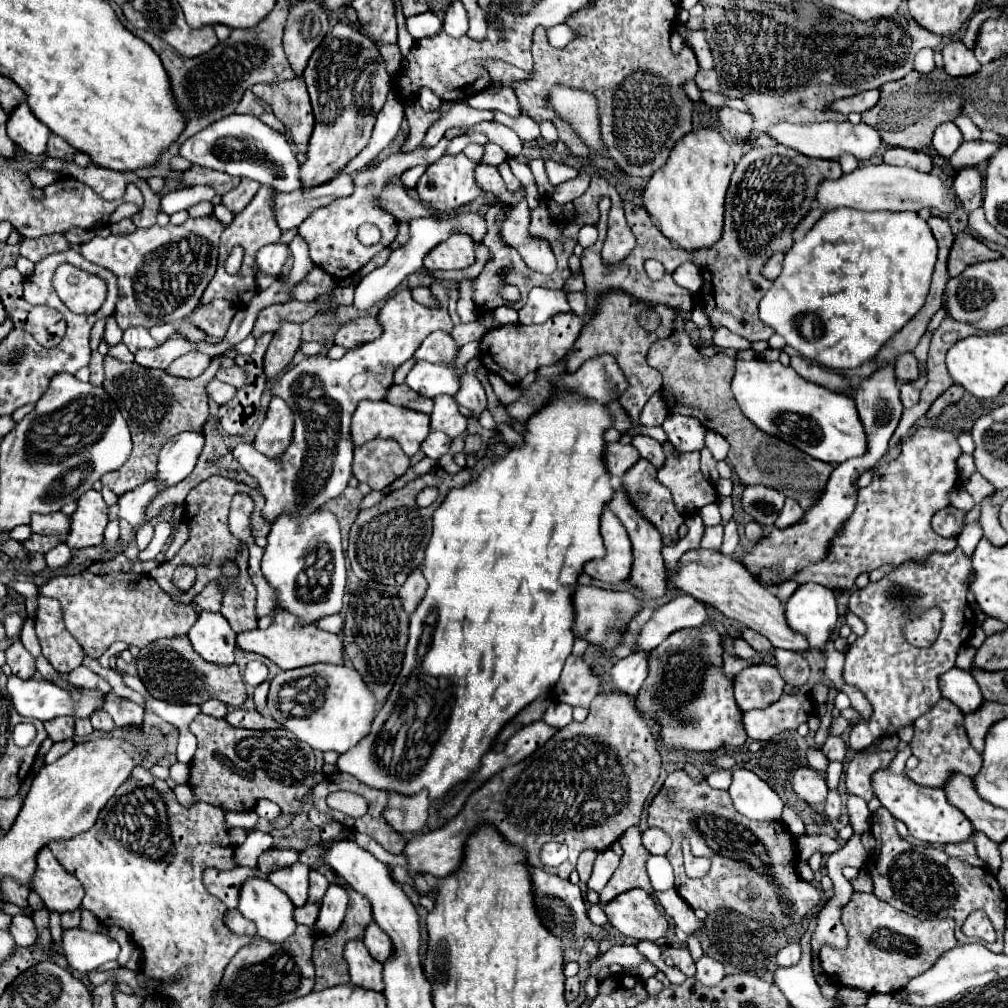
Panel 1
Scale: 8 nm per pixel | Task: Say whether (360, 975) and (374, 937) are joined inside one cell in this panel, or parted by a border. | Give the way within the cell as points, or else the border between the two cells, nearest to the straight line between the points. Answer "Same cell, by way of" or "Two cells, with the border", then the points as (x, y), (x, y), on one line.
Two cells, with the border (362, 940), (365, 944), (365, 947), (369, 950), (371, 957), (373, 957), (373, 959), (376, 959), (377, 961), (380, 961), (383, 964)

